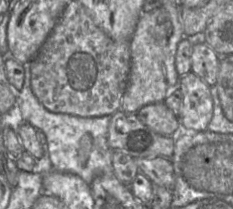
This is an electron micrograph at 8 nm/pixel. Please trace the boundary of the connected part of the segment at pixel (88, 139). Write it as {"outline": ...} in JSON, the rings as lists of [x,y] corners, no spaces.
{"outline":[[[28,66],[25,71],[25,82],[23,87],[18,90],[17,107],[19,110],[19,117],[23,121],[38,132],[38,137],[43,147],[47,152],[47,156],[52,164],[54,170],[60,172],[72,173],[79,176],[87,184],[90,184],[96,177],[101,175],[113,175],[112,155],[113,150],[108,146],[107,134],[109,125],[109,116],[100,117],[80,117],[64,113],[55,113],[46,109],[36,98],[30,87],[30,71]]]}

